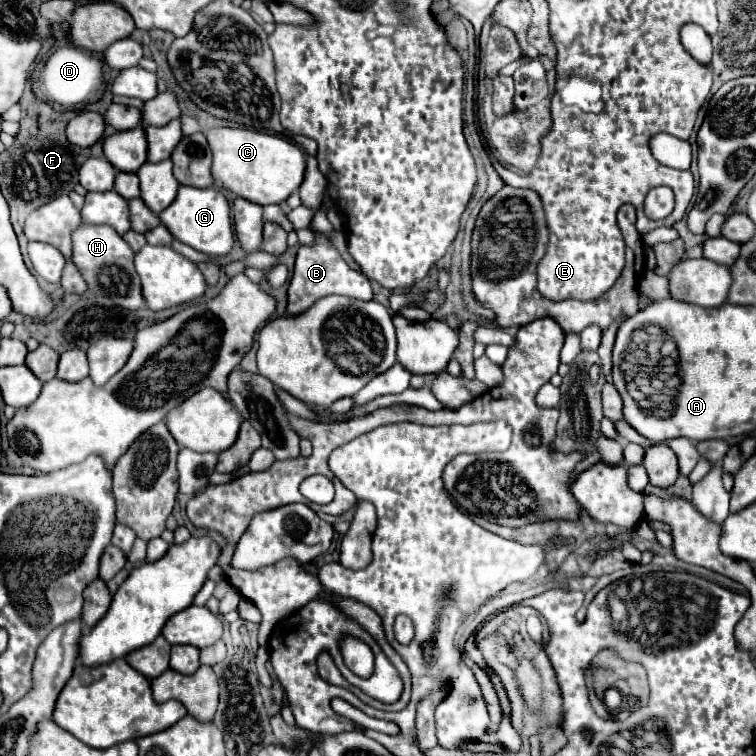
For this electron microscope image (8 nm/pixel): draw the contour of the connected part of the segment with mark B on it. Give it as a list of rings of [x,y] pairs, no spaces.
[[[324,212],[316,214],[316,218],[312,220],[310,230],[316,236],[316,242],[312,246],[300,246],[298,256],[296,256],[296,266],[294,266],[294,274],[290,280],[290,288],[288,288],[288,314],[302,314],[306,312],[316,300],[330,296],[330,294],[340,294],[340,296],[348,296],[348,298],[356,298],[356,300],[372,300],[374,292],[372,286],[368,282],[368,278],[364,278],[360,272],[352,270],[344,258],[340,256],[340,252],[334,248],[332,244],[332,232],[334,226],[330,224],[330,220],[326,218]]]

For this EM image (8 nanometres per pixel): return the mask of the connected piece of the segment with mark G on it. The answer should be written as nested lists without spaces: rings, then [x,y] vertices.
[[[180,186],[172,206],[168,206],[168,210],[164,210],[160,214],[160,222],[170,230],[170,234],[176,240],[180,240],[208,256],[226,256],[234,244],[228,200],[224,198],[222,192],[218,192],[214,188]]]

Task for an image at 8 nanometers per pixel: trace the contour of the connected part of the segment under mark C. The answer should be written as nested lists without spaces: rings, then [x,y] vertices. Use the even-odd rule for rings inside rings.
[[[217,127],[208,130],[206,138],[214,154],[214,162],[212,162],[214,180],[222,188],[234,192],[236,196],[242,196],[260,206],[280,204],[302,184],[306,154],[300,146],[292,144],[282,136],[246,127]]]

